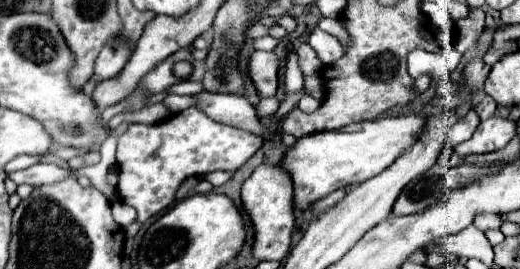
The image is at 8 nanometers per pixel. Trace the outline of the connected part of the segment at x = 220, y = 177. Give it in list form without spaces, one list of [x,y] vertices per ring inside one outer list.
[[[215,171],[209,174],[206,174],[204,178],[209,181],[214,187],[218,187],[224,184],[231,176],[233,176],[234,172],[226,172],[226,171]]]

